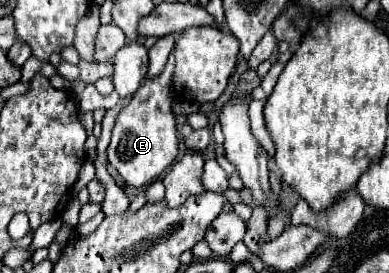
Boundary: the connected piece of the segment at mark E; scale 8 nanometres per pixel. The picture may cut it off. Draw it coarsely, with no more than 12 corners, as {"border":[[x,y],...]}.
{"border":[[171,54],[115,122],[107,158],[127,186],[177,158]]}

